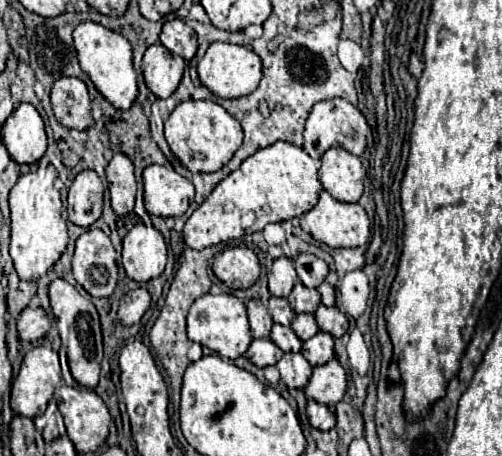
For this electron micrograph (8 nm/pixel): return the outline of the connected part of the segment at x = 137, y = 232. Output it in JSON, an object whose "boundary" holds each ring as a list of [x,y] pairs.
{"boundary":[[[137,223],[123,239],[123,269],[137,283],[159,277],[165,269],[167,245],[163,235],[151,225]]]}

